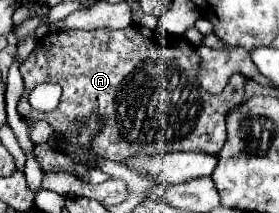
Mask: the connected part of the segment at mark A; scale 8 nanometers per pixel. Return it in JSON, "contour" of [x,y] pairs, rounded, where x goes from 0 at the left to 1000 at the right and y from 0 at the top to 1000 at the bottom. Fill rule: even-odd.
{"contour":[[[470,117],[455,136],[355,131],[326,146],[240,136],[168,155],[111,239],[111,258],[75,296],[68,333],[90,390],[90,427],[61,493],[75,549],[97,540],[97,559],[154,559],[204,624],[254,643],[269,634],[283,577],[326,549],[326,531],[355,531],[376,587],[369,615],[333,653],[326,700],[362,746],[398,746],[419,765],[448,765],[455,746],[491,728],[556,728],[642,700],[728,700],[728,718],[785,718],[814,653],[806,549],[821,521],[835,521],[878,474],[871,408],[885,380],[871,352],[842,352],[821,371],[792,446],[749,446],[706,380],[713,258],[699,249],[699,221],[670,183],[642,183],[627,221],[591,230],[563,211],[548,146],[491,117]],[[147,390],[204,390],[226,418],[211,502],[197,502],[176,531],[125,521],[104,493],[104,437]]]}

